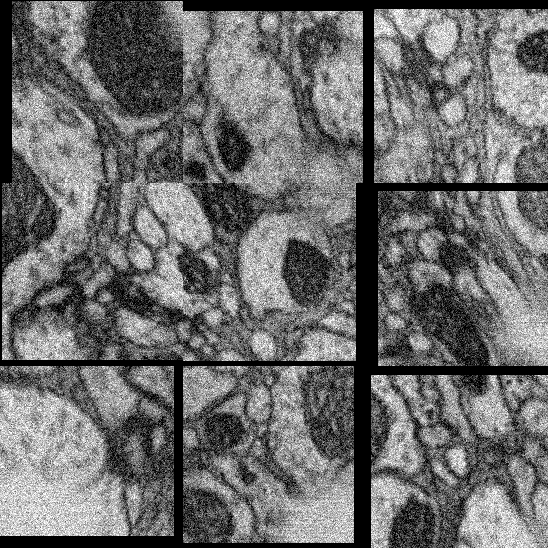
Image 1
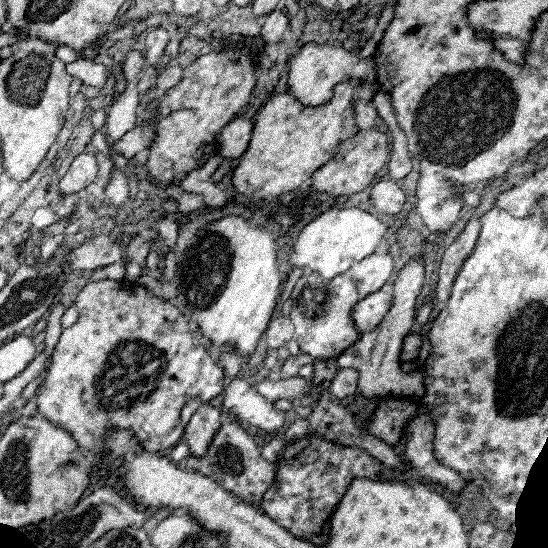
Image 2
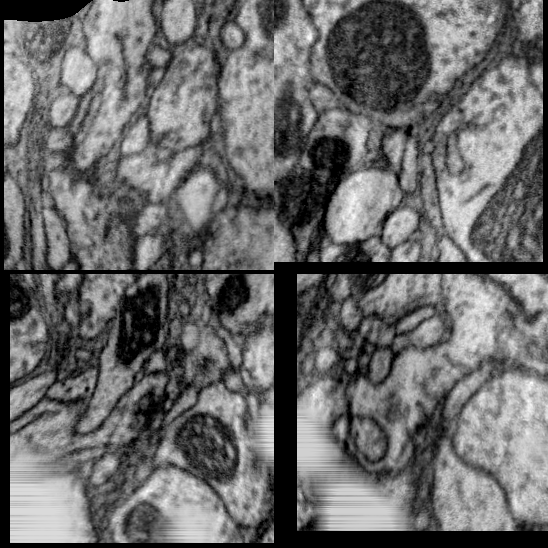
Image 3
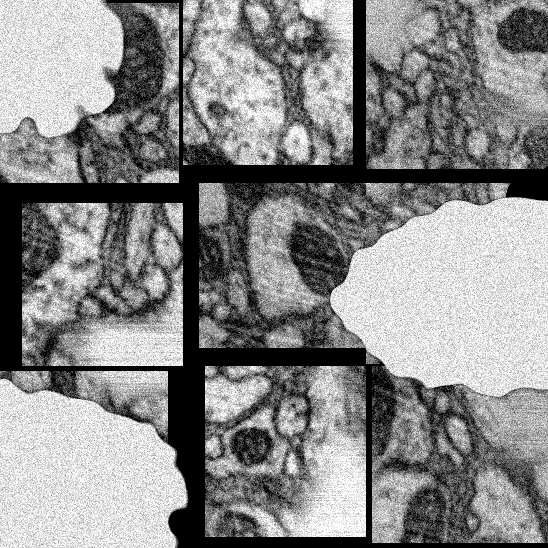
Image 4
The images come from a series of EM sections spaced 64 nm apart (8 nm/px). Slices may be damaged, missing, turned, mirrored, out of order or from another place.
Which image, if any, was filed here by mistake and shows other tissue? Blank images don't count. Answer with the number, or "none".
none

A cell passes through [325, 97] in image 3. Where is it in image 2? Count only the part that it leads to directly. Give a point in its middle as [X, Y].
[366, 118]

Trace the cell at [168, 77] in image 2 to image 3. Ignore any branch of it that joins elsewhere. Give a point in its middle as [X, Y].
[137, 138]

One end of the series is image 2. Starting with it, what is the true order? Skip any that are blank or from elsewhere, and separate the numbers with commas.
2, 4, 1, 3

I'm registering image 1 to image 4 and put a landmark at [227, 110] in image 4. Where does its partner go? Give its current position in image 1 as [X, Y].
[244, 151]

